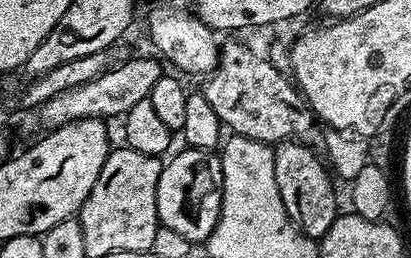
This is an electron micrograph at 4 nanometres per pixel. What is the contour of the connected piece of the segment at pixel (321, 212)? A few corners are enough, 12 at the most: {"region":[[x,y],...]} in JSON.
{"region":[[296,140],[274,149],[291,223],[321,239],[338,218],[323,158]]}

